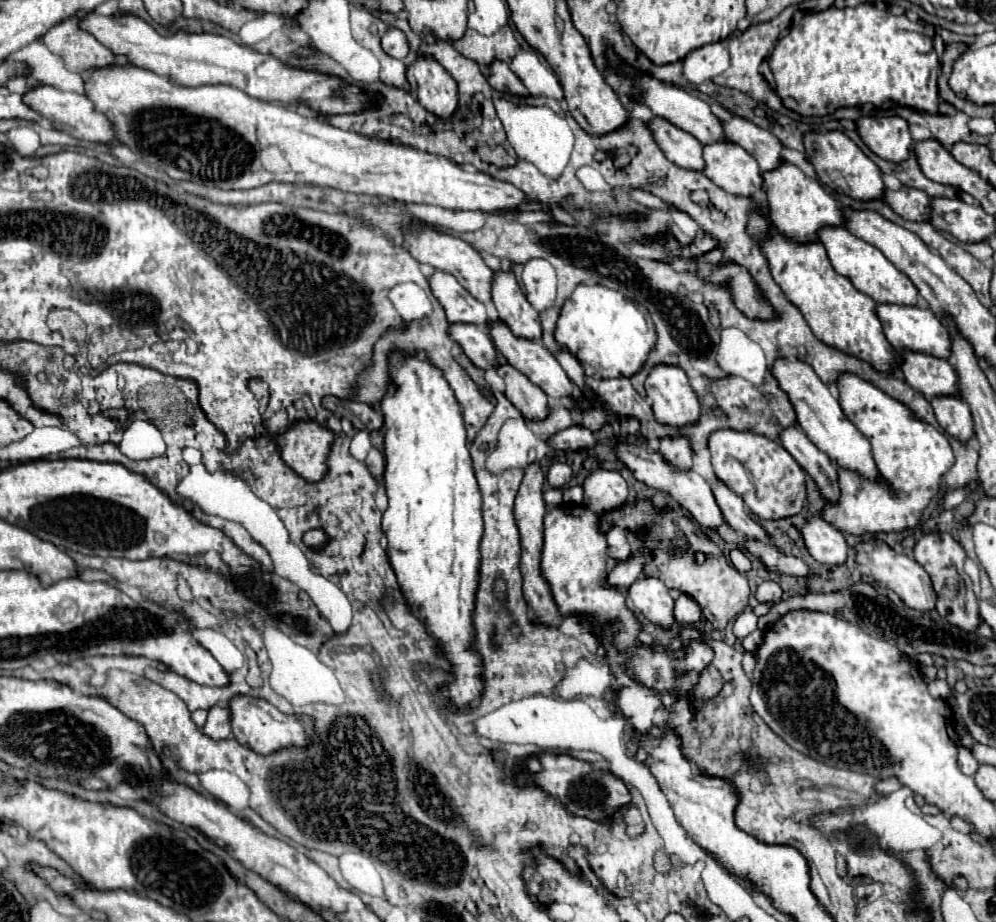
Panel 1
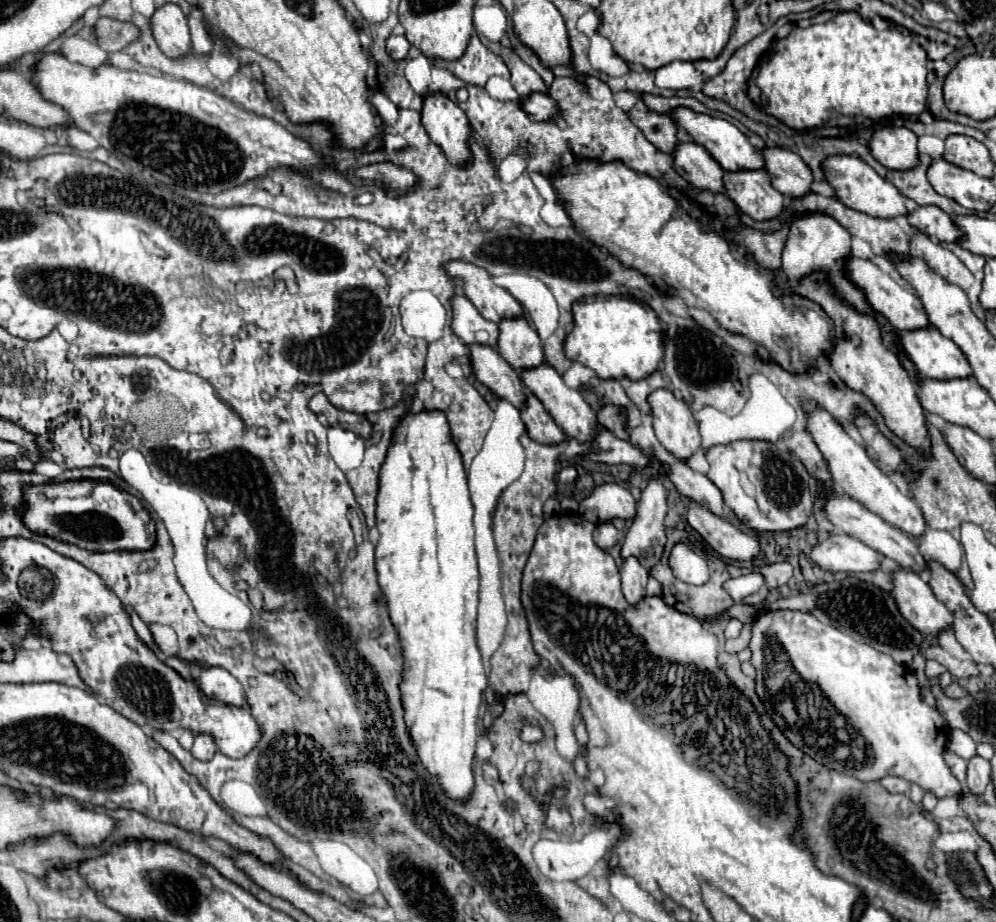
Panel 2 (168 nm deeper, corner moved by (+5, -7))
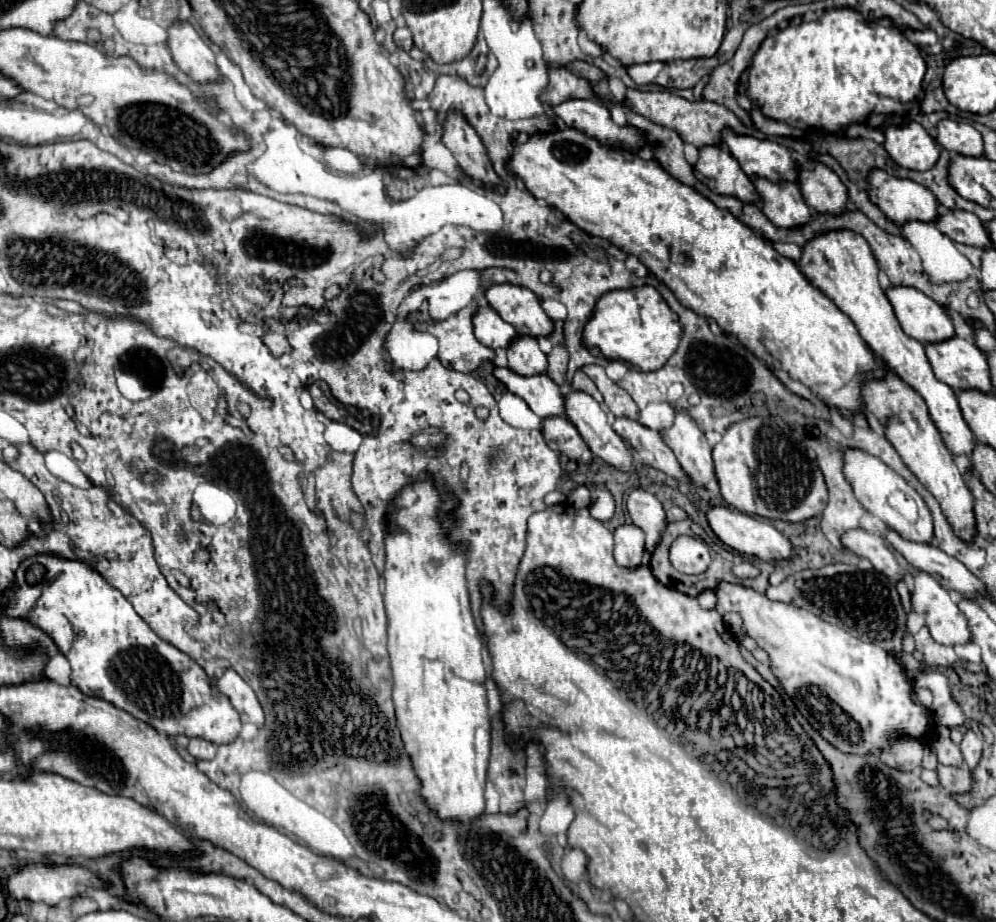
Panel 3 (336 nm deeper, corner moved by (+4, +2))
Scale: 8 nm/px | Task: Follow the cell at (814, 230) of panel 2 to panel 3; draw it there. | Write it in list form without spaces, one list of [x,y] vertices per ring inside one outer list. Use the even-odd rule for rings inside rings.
[[[829,230],[825,234],[817,234],[813,240],[809,240],[801,248],[801,258],[797,262],[803,276],[819,288],[823,294],[827,294],[841,312],[849,314],[853,324],[857,326],[861,338],[869,344],[869,348],[885,360],[885,364],[901,378],[905,380],[913,390],[917,390],[923,400],[927,402],[929,416],[939,428],[943,442],[953,454],[967,454],[971,456],[973,450],[973,432],[969,430],[967,422],[961,416],[955,390],[947,384],[939,382],[931,370],[931,364],[925,356],[925,348],[919,340],[907,336],[903,328],[899,326],[893,306],[887,300],[883,288],[877,280],[877,260],[873,258],[869,244],[865,238],[853,230]]]

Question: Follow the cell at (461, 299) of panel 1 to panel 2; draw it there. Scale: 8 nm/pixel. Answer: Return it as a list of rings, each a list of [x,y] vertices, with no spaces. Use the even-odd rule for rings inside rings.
[[[454,295],[452,297],[452,309],[454,309],[454,319],[452,319],[452,331],[468,345],[476,343],[476,333],[486,331],[488,333],[488,345],[494,347],[498,341],[498,325],[484,319],[478,309],[464,297],[464,295]]]

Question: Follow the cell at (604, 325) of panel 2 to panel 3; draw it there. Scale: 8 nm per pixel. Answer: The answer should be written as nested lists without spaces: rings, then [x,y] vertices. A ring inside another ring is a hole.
[[[637,286],[625,290],[605,292],[591,318],[583,326],[583,346],[601,358],[627,362],[633,370],[659,370],[675,352],[681,336],[681,326],[675,312],[667,306],[663,296],[653,286]]]

